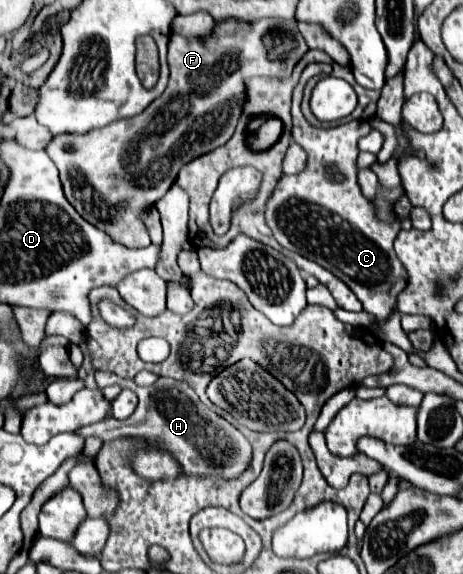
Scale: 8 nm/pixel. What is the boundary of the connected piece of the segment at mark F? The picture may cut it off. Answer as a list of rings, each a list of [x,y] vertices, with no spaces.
[[[263,18],[257,22],[225,20],[219,26],[215,26],[211,38],[185,38],[173,34],[169,40],[169,56],[167,56],[171,70],[169,86],[153,104],[147,106],[145,112],[127,120],[117,120],[105,128],[91,130],[87,134],[55,136],[45,146],[45,152],[59,170],[59,178],[67,200],[87,222],[107,232],[113,240],[131,248],[149,246],[151,242],[143,222],[139,220],[139,212],[145,206],[157,202],[171,188],[177,172],[187,162],[215,150],[217,146],[223,146],[229,140],[229,136],[233,136],[245,102],[243,80],[253,76],[289,78],[293,66],[309,50],[307,46],[327,52],[341,66],[349,66],[349,56],[343,50],[343,46],[335,38],[331,38],[321,26],[307,22],[299,22],[297,30],[295,20],[279,20],[279,18]]]

